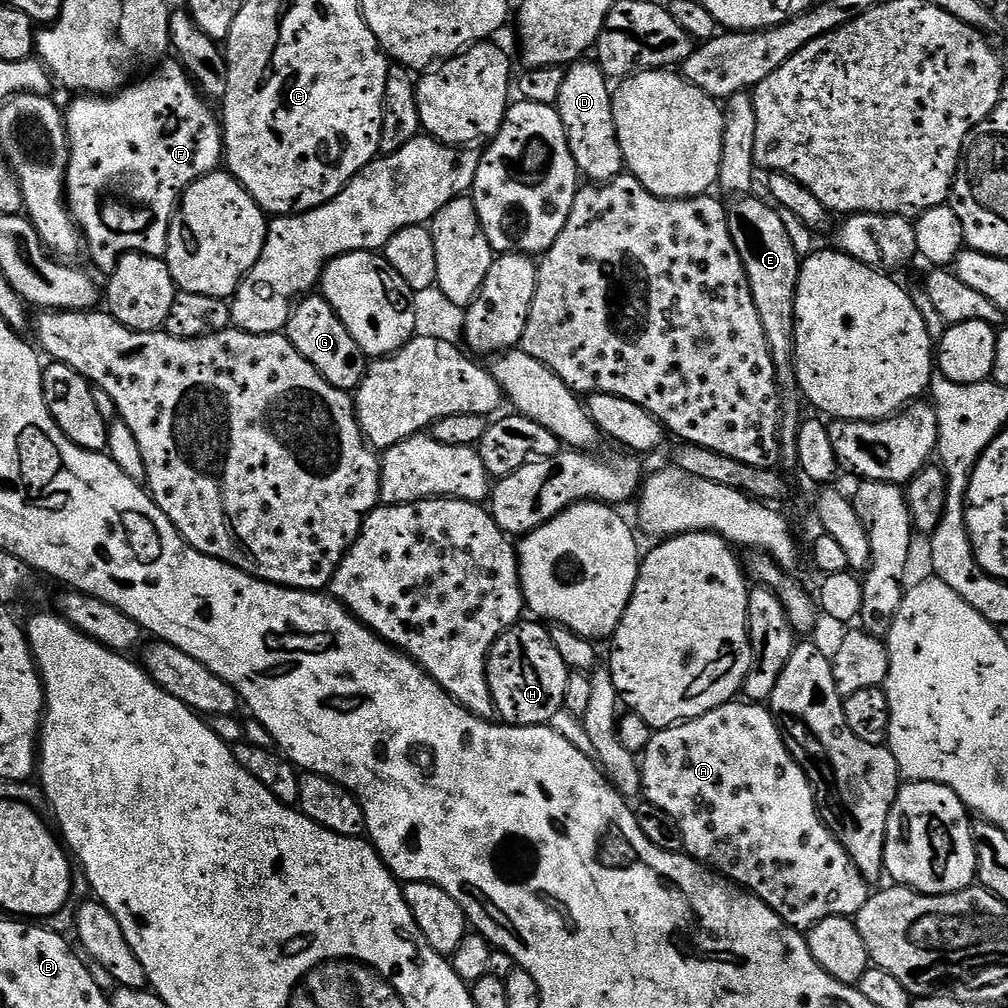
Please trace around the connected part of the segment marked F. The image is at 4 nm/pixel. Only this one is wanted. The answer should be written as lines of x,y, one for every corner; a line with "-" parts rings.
164,62
151,74
145,75
141,84
129,83
115,94
84,94
73,102
64,112
64,128
68,132
68,179
66,181
66,203
72,219
76,221
85,241
86,252
96,259
104,274
110,274
116,268
116,262
128,252
140,252
143,256
163,257
168,250
168,226
178,211
181,196
195,180
201,180
221,167
224,155
222,124
208,109
209,101
198,91
188,71
179,62

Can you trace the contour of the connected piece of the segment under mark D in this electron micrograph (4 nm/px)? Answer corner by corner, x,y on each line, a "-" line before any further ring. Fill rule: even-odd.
577,62
564,73
562,90
555,102
555,109
562,118
566,130
566,142
576,163
576,171
581,177
589,176
589,181
597,185
608,183
625,171
624,155
618,142
612,113
612,94
609,77
604,75
595,62

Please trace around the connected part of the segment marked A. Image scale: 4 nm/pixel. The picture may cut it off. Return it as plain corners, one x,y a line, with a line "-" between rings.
733,702
723,704
700,716
696,720
685,720
682,724
673,724
671,728
662,728
651,733
648,745
642,755
642,771
644,774
643,795
647,803
658,806
658,810
666,810
678,826
682,826
682,838
684,839
684,852
693,860
699,860
709,869
715,870
725,880
749,891
756,896
774,914
778,914
791,928
797,930
811,929
813,924
825,920
831,916
855,917
858,910
868,901
870,895
869,881
856,869
854,862
846,854
846,850
834,838
834,834
824,824
820,817
820,810
816,807
816,794
812,790
812,784
806,778
806,774
798,766
798,762
788,753
784,744
784,735
780,732
780,725
776,723
775,716
763,703
760,702

